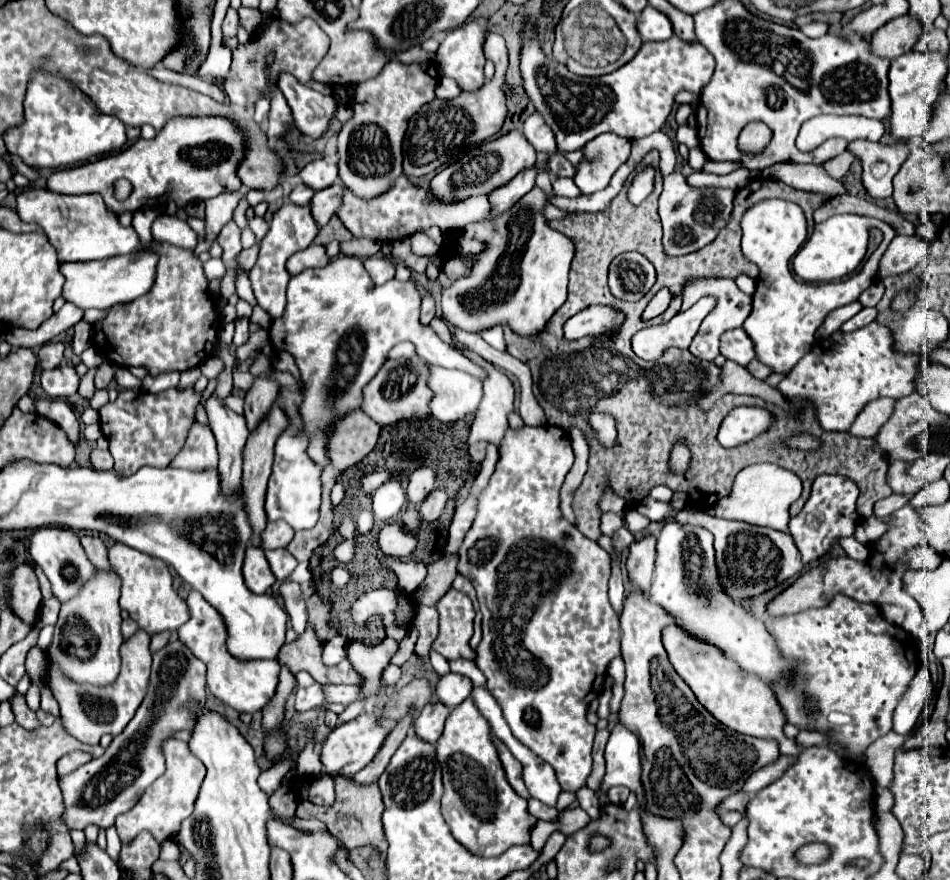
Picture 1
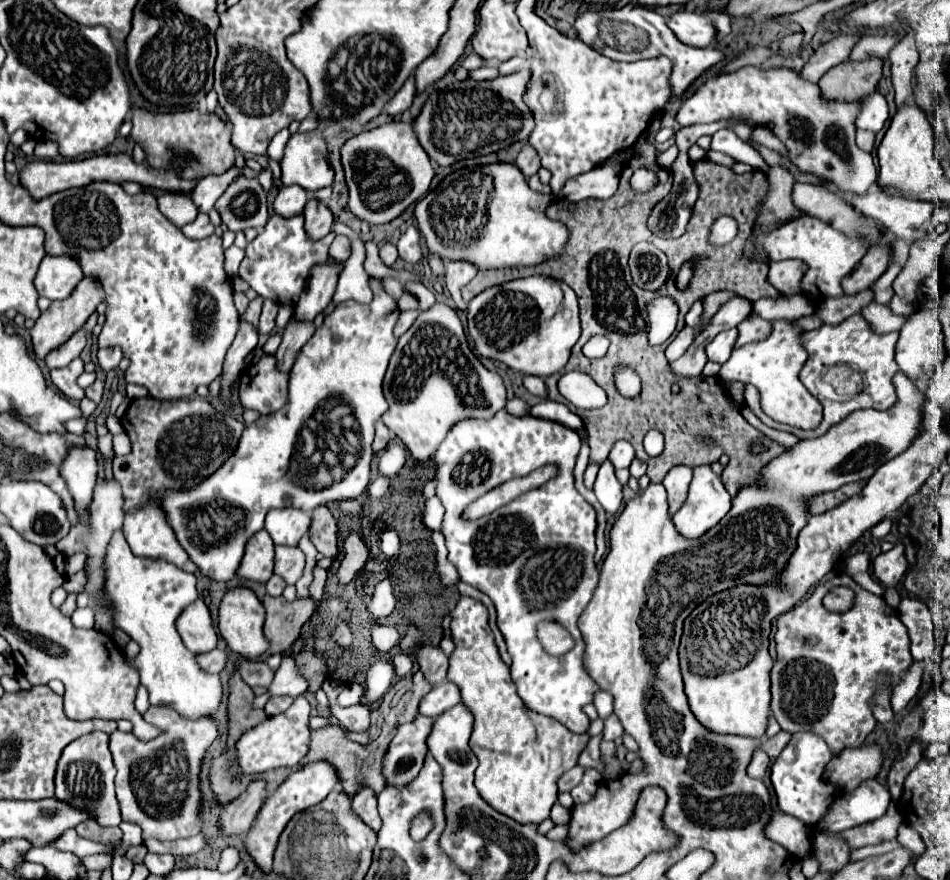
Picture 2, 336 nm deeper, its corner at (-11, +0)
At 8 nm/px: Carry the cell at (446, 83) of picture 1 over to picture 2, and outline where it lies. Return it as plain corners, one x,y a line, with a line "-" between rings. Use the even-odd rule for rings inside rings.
485,64
485,66
481,66
481,68
471,72
473,80
493,80
497,76
499,76
499,70
495,66
489,66
489,64

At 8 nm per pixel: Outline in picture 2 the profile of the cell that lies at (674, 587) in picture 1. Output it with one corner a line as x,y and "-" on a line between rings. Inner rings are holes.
709,464
693,470
689,496
673,516
673,522
685,538
699,538
713,528
731,508
731,496
725,490
721,476

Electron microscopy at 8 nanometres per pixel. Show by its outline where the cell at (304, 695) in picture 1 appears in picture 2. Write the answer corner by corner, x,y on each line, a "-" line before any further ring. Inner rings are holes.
297,696
295,702
281,714
267,718
259,726
245,730
235,744
235,758
241,774
261,774
273,768
295,768
309,750
309,712
311,706
305,696

